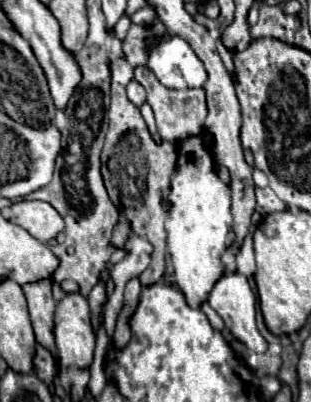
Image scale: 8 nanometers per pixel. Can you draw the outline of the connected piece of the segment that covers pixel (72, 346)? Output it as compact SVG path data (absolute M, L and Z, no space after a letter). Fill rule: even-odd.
M67 293L55 311L55 345L61 365L89 367L95 349L89 305L81 293Z

